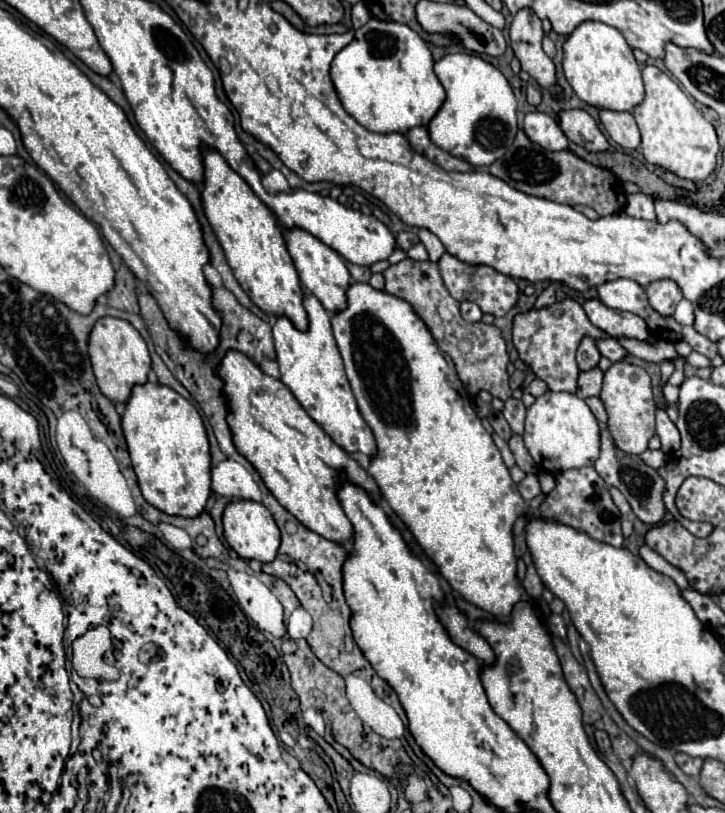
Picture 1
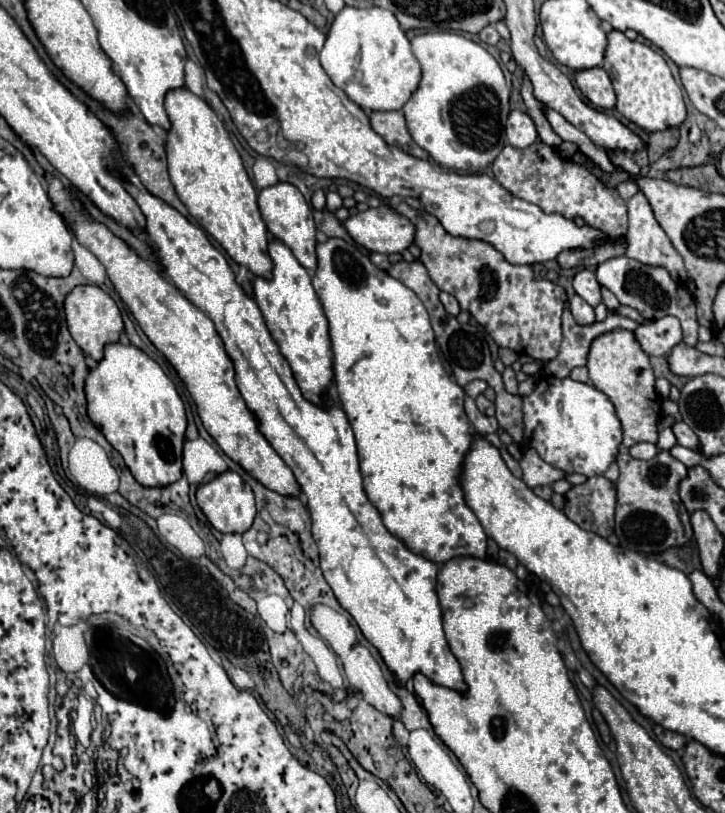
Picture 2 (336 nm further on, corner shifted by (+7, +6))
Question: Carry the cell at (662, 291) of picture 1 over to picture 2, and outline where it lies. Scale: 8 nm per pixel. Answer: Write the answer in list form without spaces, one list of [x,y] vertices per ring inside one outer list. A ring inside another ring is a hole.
[[[637,193],[633,195],[629,201],[627,201],[627,209],[629,209],[629,231],[625,235],[629,247],[627,247],[627,257],[631,259],[637,259],[641,263],[647,263],[647,265],[661,265],[665,267],[671,277],[679,283],[685,283],[687,281],[687,271],[683,267],[683,259],[681,255],[675,251],[675,247],[671,245],[669,237],[665,235],[665,231],[661,229],[661,225],[657,223],[655,215],[653,215],[653,209],[647,201],[647,197],[643,193]]]

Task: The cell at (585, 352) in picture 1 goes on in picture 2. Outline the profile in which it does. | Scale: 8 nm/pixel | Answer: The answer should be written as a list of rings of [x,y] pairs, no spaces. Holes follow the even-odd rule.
[[[575,295],[575,297],[571,299],[571,313],[573,313],[575,321],[577,321],[577,323],[581,323],[581,325],[595,323],[593,307],[591,307],[587,301],[583,301],[579,295]]]

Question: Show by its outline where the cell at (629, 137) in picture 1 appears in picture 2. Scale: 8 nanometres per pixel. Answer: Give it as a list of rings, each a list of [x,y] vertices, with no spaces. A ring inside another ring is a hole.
[[[591,67],[583,71],[575,71],[575,83],[579,91],[599,109],[613,109],[615,107],[615,91],[611,85],[609,75],[603,67]]]

